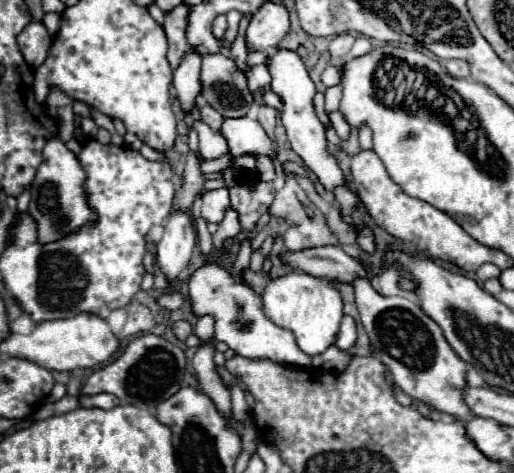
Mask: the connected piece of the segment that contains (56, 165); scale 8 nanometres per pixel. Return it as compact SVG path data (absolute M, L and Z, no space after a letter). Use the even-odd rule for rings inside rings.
M53 138L45 144L43 162L31 184L29 200L29 216L37 222L37 242L57 242L65 238L65 234L73 234L81 230L81 226L97 222L97 212L89 206L85 194L85 178L87 174L81 168L77 156L67 150L59 138Z

